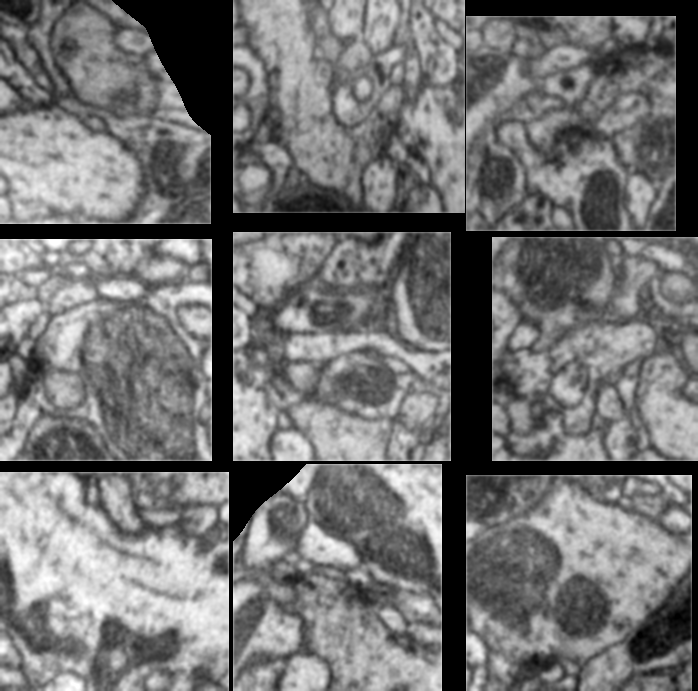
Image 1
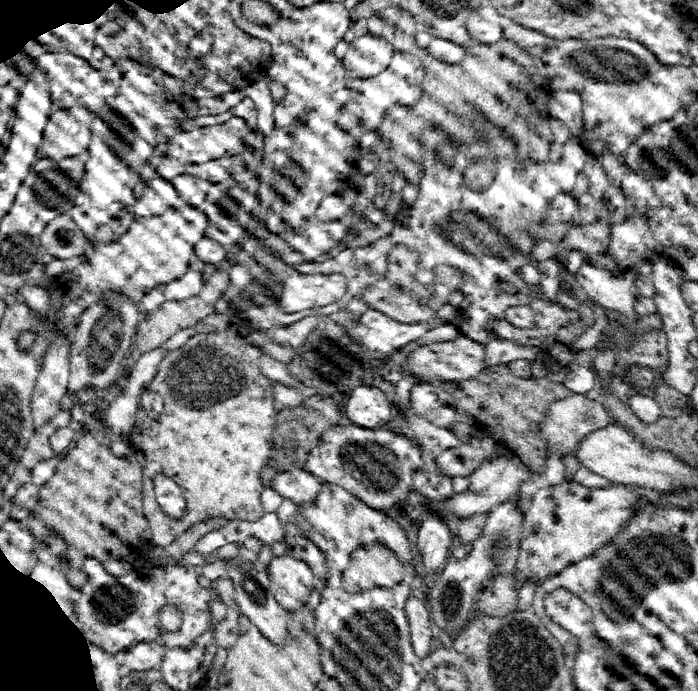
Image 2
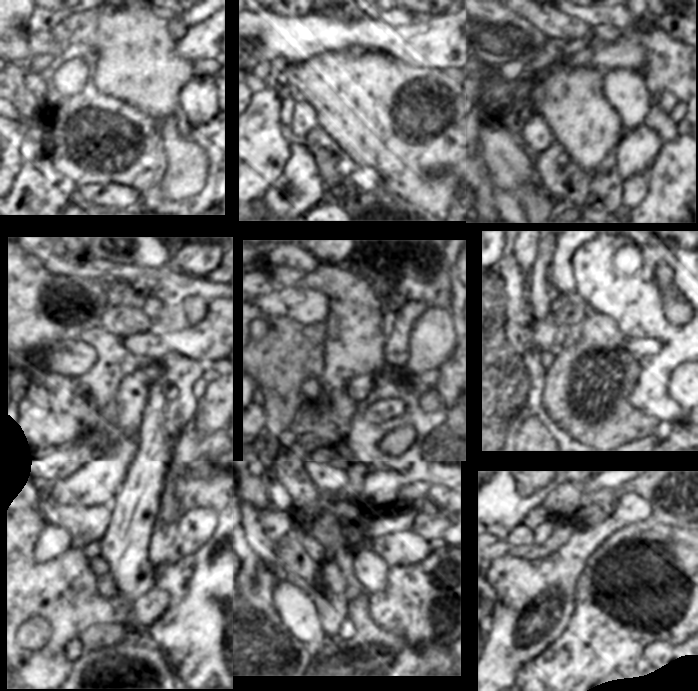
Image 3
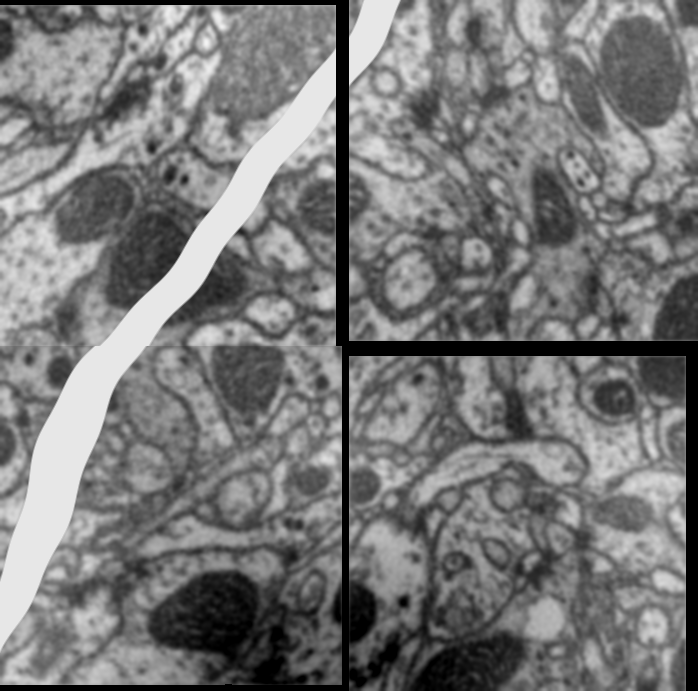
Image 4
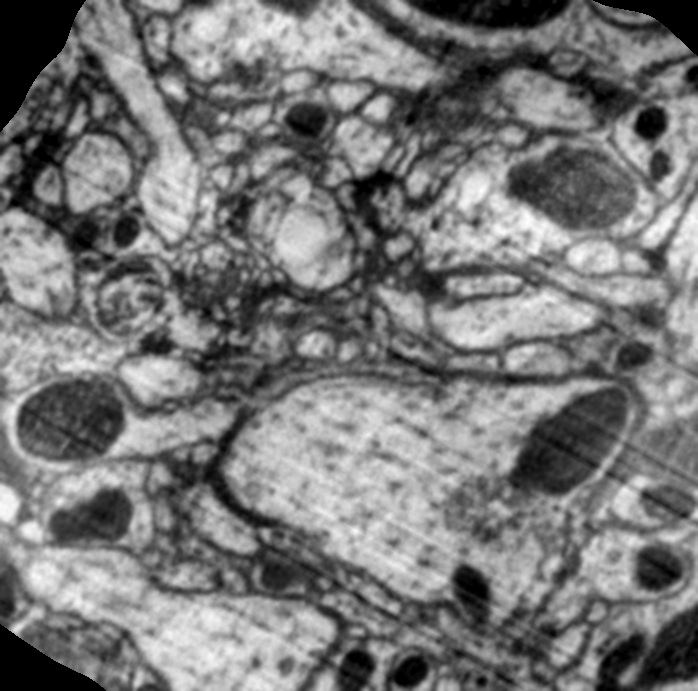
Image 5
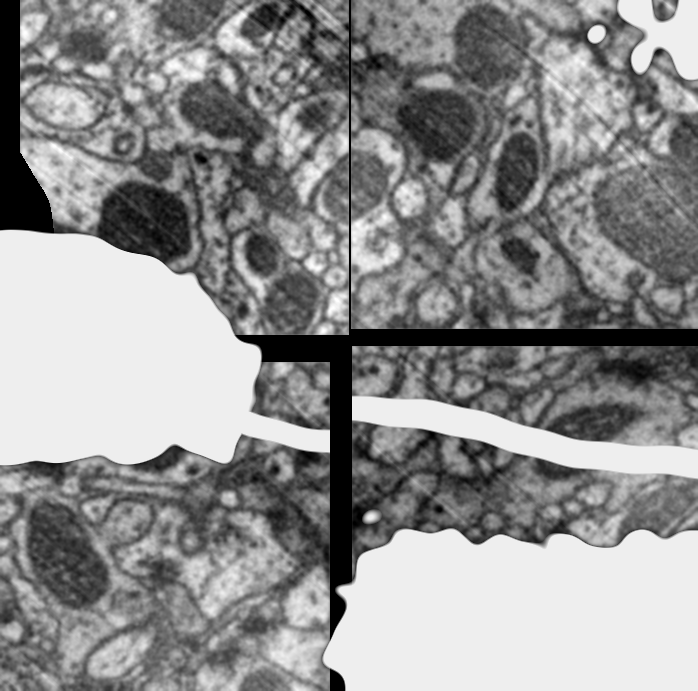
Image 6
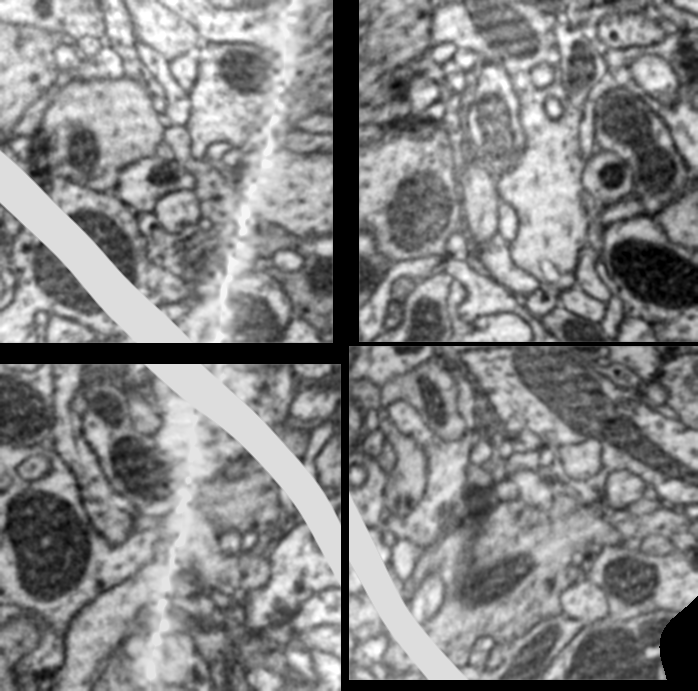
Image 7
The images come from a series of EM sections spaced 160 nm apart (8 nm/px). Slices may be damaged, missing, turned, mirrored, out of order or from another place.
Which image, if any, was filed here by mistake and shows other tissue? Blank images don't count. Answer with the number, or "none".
5

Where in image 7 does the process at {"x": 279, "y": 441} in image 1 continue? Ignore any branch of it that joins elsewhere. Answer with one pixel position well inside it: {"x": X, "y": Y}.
{"x": 183, "y": 208}

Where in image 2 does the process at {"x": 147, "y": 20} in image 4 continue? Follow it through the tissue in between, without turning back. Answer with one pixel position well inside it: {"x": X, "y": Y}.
{"x": 159, "y": 196}

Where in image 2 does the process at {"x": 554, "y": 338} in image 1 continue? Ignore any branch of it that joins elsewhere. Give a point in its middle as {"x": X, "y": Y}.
{"x": 498, "y": 78}

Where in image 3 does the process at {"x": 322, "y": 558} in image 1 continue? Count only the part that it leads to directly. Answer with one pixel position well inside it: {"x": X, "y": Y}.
{"x": 298, "y": 610}

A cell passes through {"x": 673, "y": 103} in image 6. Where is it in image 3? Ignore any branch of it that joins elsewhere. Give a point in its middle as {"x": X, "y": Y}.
{"x": 638, "y": 150}

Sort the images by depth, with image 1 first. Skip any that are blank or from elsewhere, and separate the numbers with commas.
1, 3, 2, 7, 6, 4

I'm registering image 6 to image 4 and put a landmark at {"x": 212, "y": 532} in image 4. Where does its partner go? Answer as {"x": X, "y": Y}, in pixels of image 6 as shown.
{"x": 212, "y": 190}

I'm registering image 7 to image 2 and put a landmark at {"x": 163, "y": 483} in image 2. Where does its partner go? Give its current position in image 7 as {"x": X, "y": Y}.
{"x": 327, "y": 148}

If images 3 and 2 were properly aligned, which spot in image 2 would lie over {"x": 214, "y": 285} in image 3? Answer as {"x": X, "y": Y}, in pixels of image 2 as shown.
{"x": 466, "y": 500}

